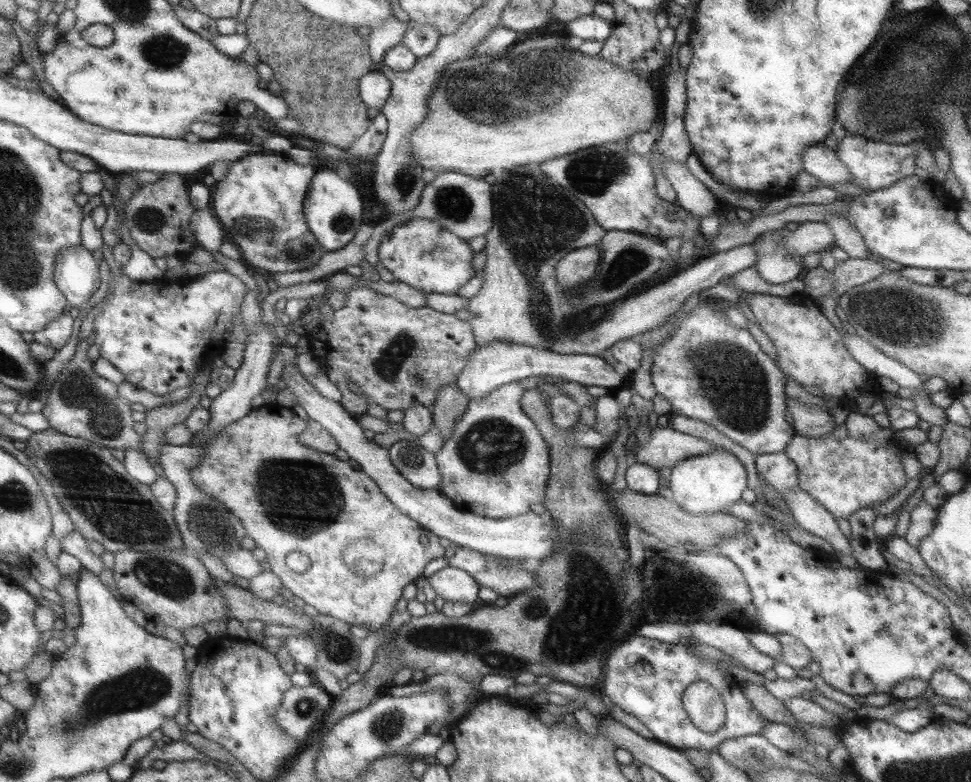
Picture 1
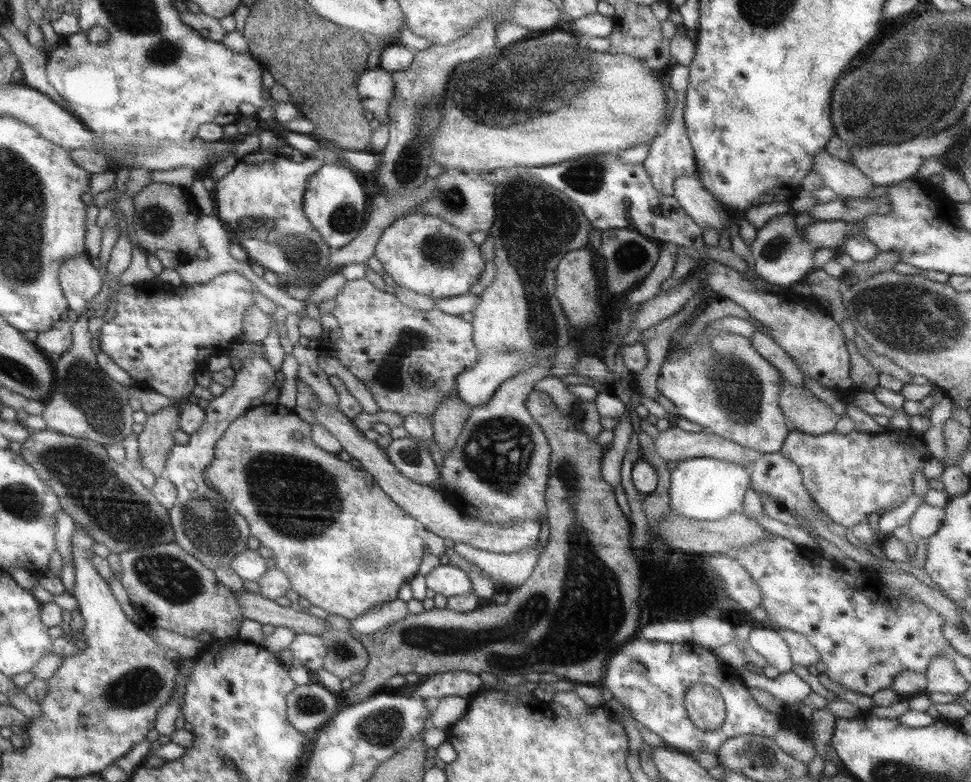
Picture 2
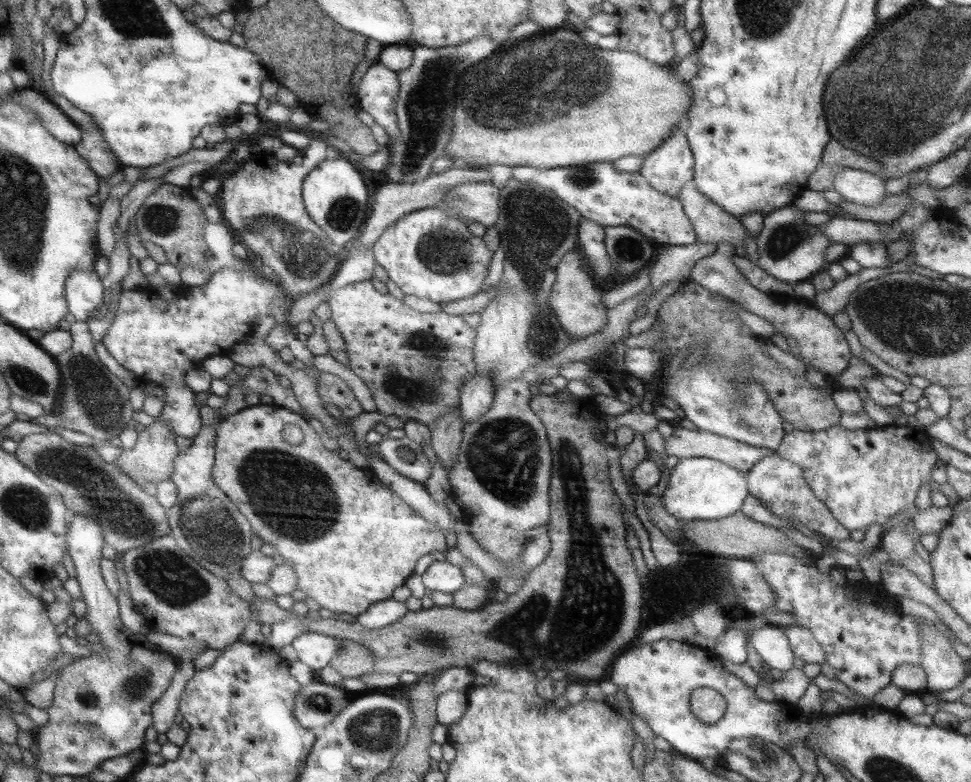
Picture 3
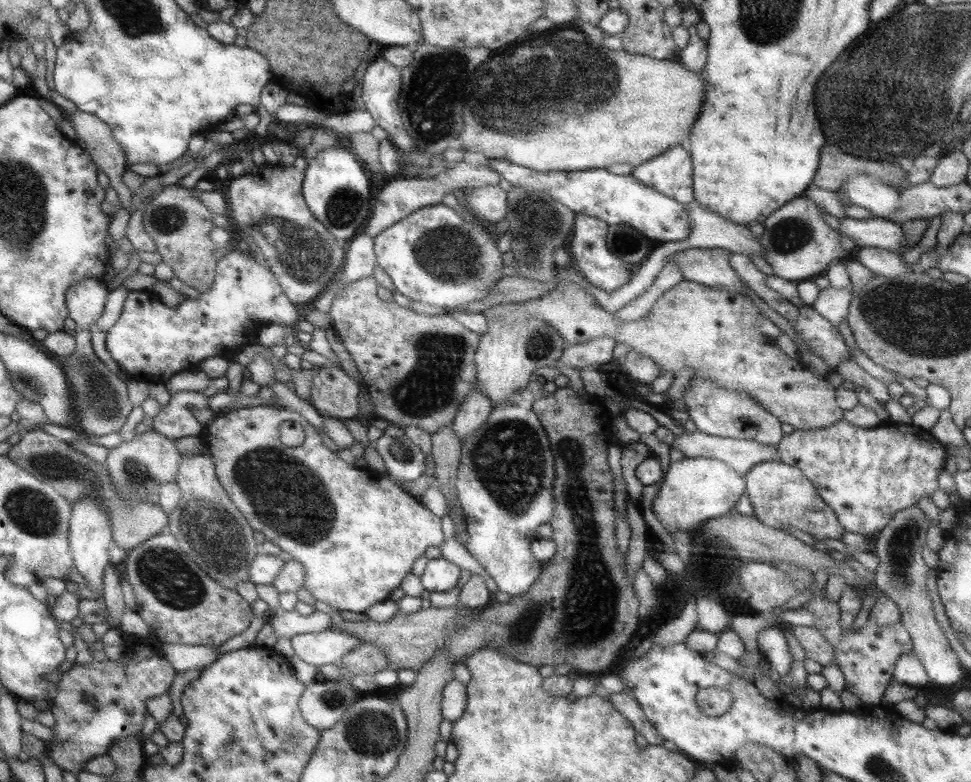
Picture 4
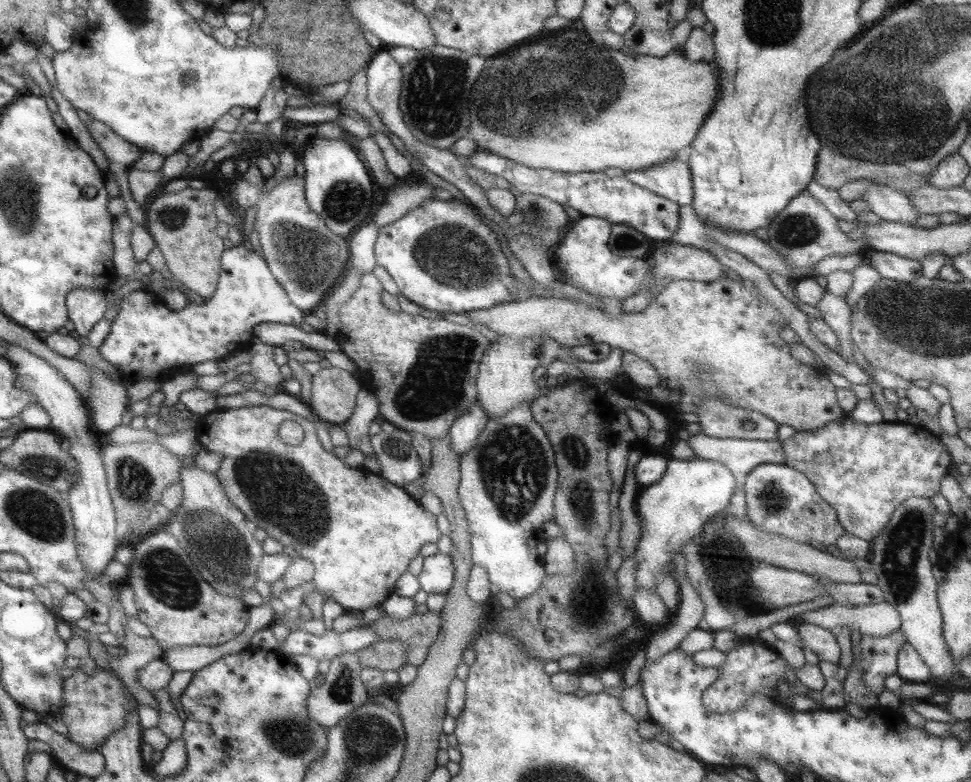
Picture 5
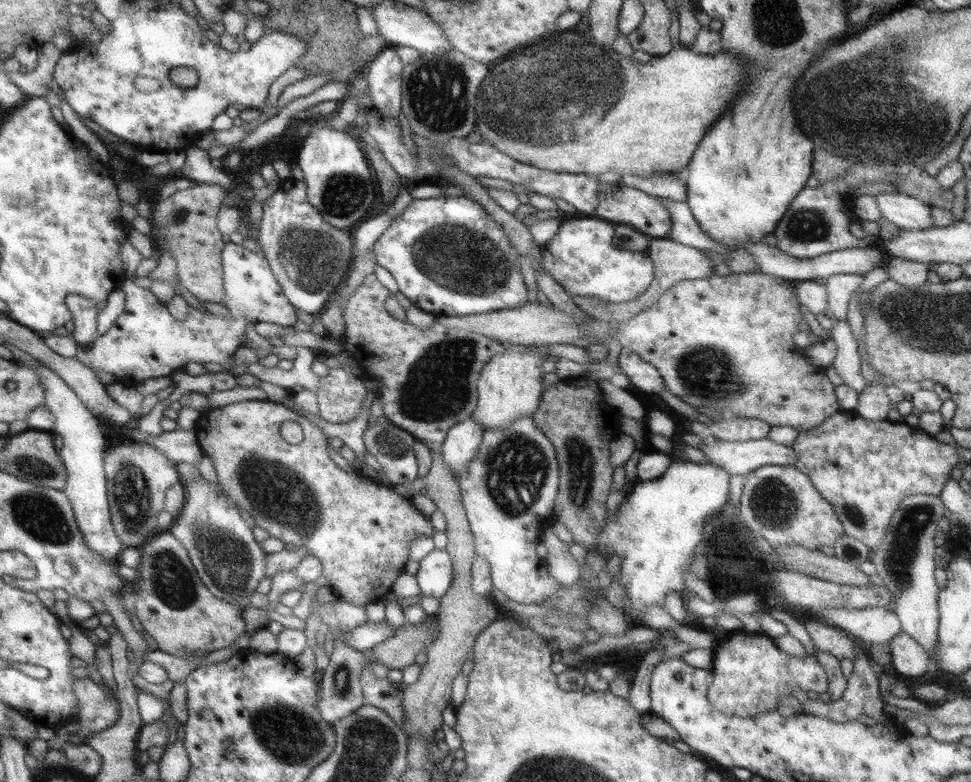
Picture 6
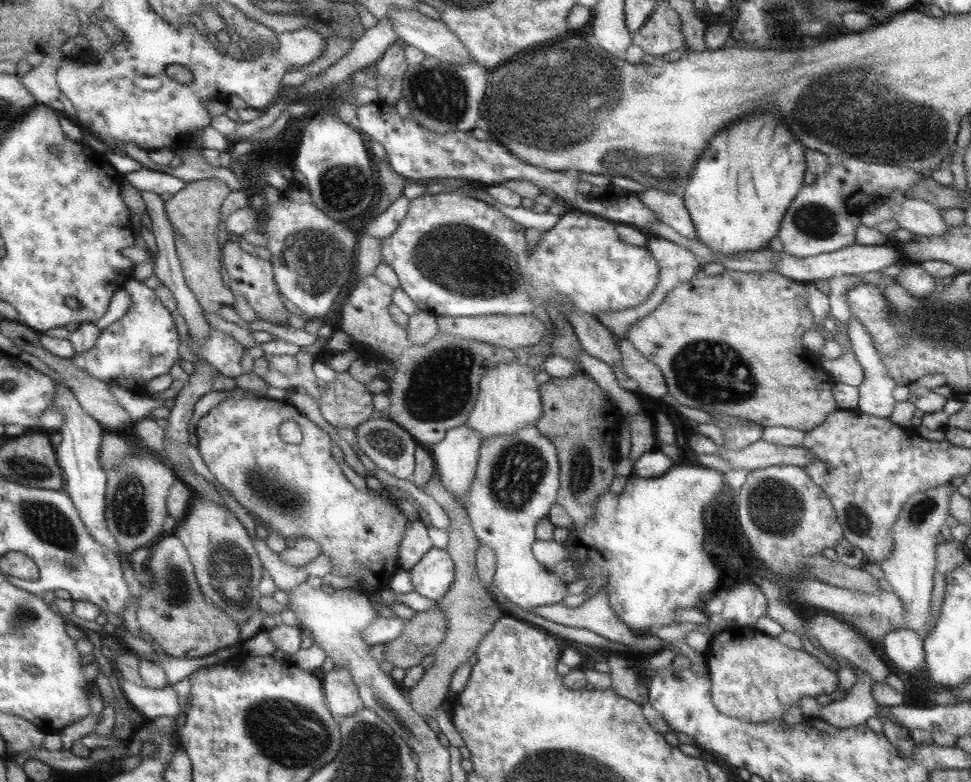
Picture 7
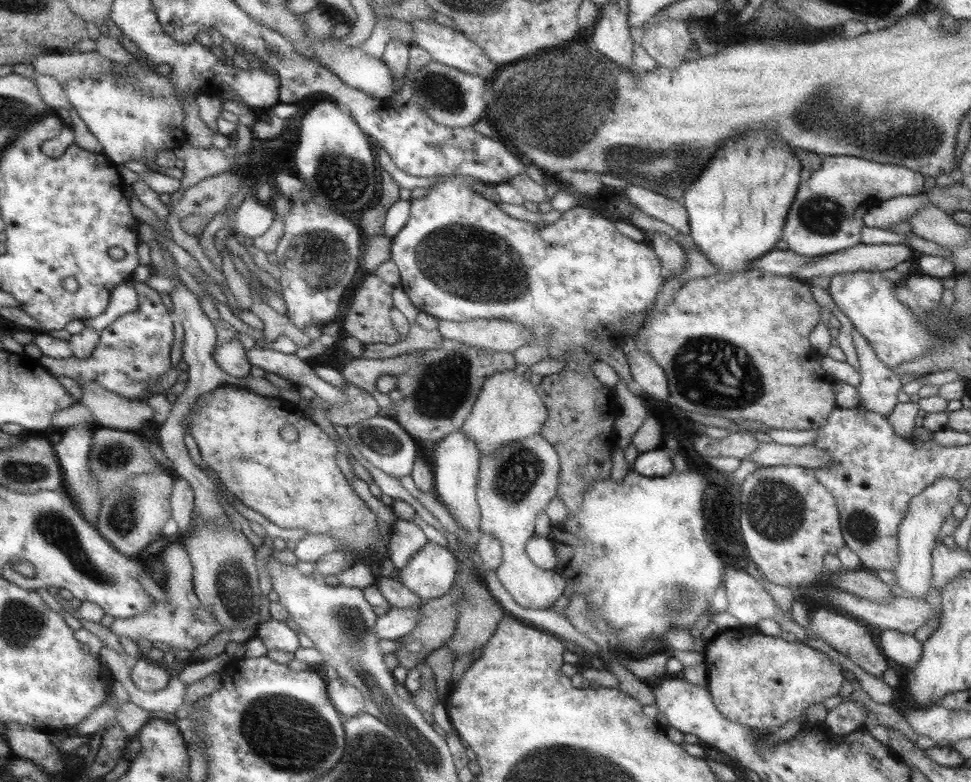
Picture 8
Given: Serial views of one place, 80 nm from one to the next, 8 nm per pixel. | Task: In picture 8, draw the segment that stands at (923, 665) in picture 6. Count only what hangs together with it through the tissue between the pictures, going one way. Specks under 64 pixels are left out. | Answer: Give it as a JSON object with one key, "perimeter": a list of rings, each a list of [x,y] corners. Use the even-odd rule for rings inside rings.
{"perimeter":[[[883,629],[879,634],[879,646],[891,663],[912,667],[917,664],[922,653],[922,644],[913,634],[895,629]]]}

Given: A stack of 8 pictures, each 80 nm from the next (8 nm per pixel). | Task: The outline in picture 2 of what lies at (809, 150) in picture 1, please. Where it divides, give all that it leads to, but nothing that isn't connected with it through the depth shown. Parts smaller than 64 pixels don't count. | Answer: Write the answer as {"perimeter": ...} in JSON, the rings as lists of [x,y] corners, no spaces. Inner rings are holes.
{"perimeter":[[[826,150],[814,156],[811,171],[819,173],[825,187],[845,198],[863,198],[874,186],[857,167],[833,158]]]}

